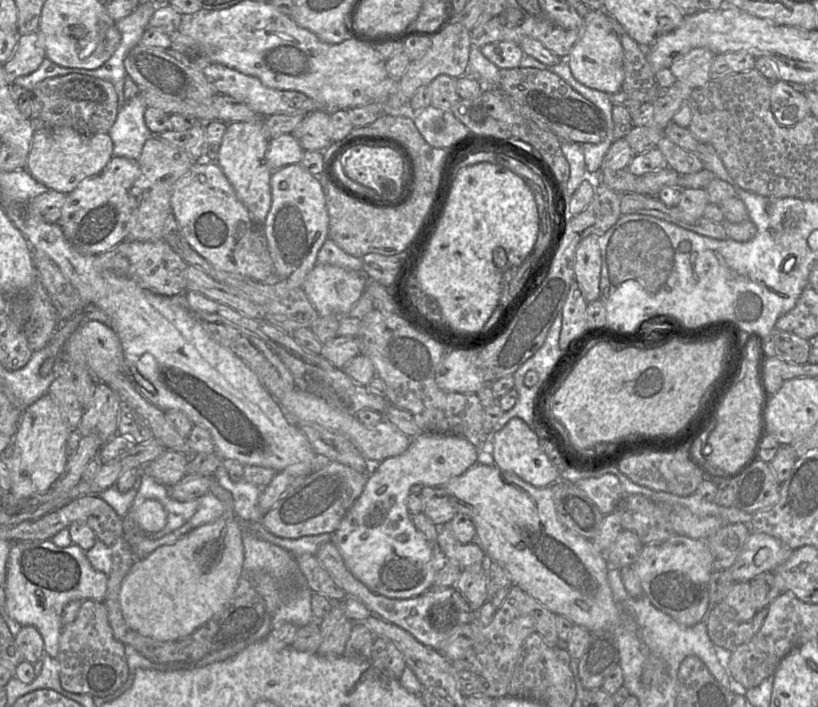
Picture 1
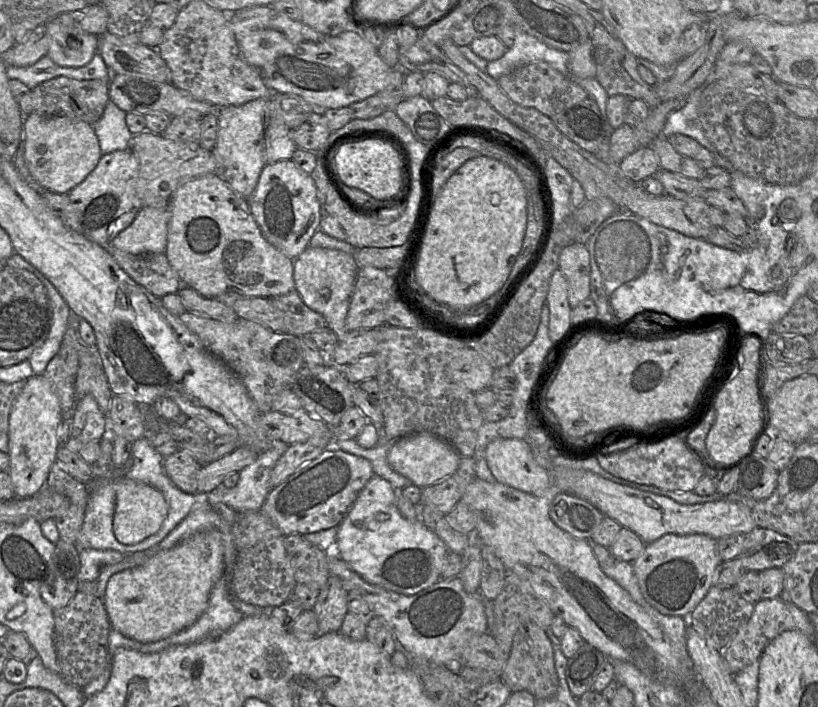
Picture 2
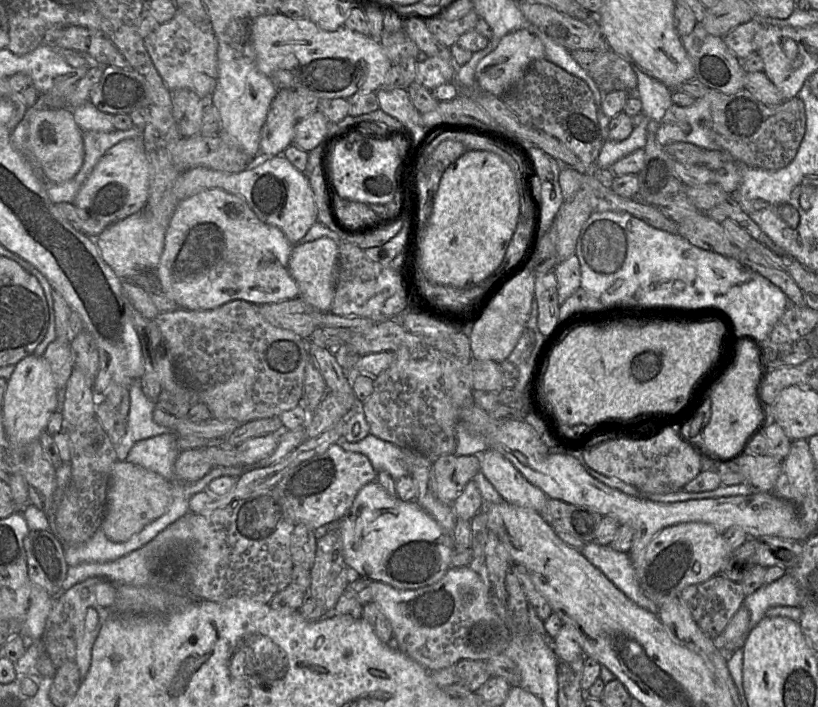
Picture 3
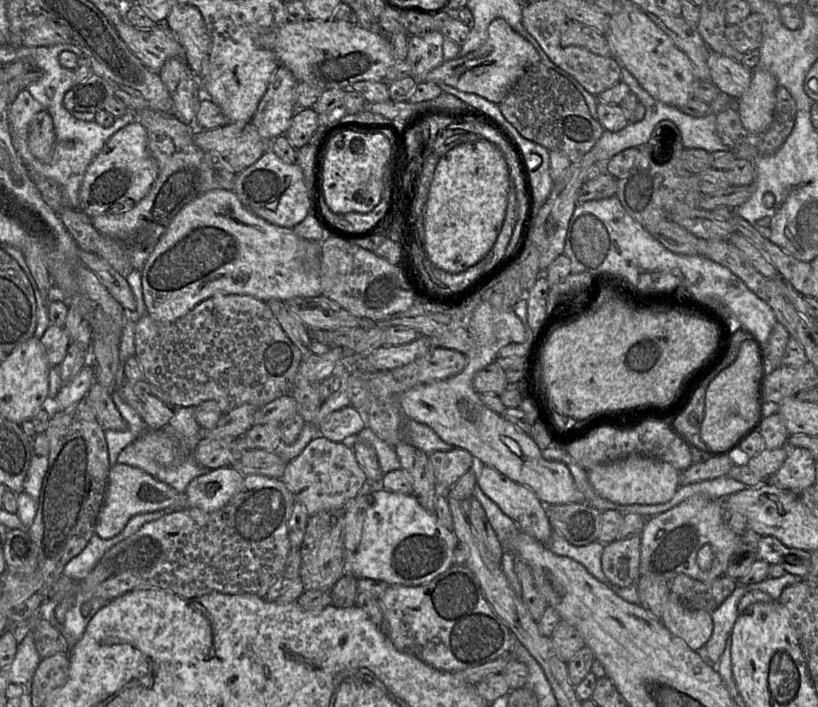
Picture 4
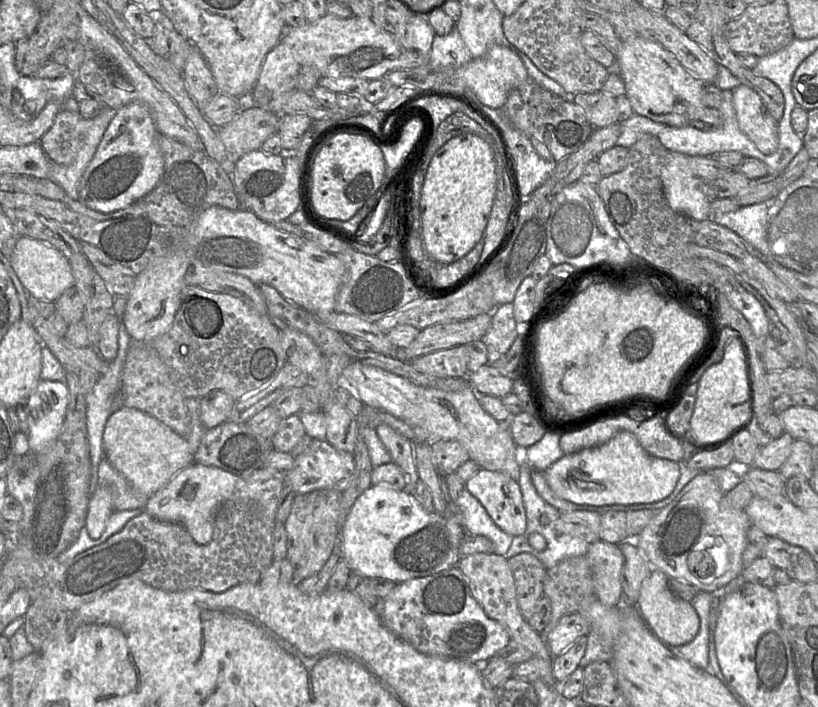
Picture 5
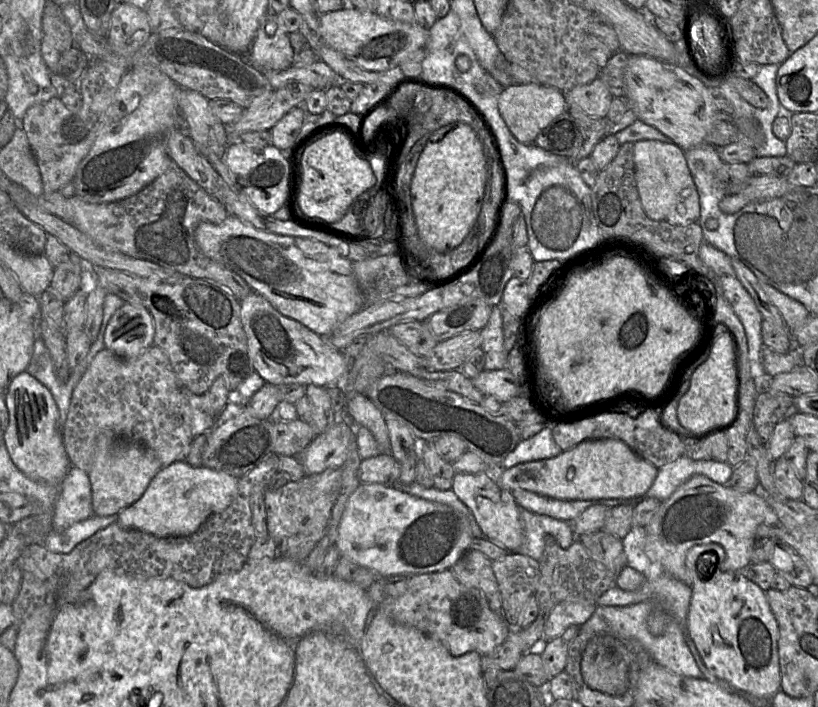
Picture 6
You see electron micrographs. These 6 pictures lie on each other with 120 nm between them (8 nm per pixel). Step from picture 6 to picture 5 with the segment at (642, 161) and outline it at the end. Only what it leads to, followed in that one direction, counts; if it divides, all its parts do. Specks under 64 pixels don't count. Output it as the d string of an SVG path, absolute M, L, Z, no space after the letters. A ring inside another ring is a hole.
M669 151L661 172L661 182L665 199L672 210L693 220L707 220L711 199L703 193L702 180L694 175L689 166L689 156Z

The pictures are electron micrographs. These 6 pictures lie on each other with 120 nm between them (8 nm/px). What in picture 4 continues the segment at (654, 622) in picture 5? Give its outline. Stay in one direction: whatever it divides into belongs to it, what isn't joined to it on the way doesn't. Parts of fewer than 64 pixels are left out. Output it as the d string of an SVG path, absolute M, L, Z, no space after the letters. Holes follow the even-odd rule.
M672 593L664 607L661 622L672 635L682 639L694 651L703 647L713 632L710 613L686 608Z

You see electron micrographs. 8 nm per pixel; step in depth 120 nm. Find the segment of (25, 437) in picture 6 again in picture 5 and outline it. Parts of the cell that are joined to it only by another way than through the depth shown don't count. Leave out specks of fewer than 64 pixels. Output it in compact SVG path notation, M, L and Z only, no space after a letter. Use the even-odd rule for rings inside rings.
M40 380L23 403L28 417L26 434L29 453L47 450L60 433L69 404L69 389L64 381Z

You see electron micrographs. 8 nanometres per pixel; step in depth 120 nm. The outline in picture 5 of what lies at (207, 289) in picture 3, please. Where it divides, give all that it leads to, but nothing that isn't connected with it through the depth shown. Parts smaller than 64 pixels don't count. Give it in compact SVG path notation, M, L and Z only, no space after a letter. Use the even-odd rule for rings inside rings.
M209 207L190 226L181 250L155 258L136 275L121 318L131 341L147 343L163 335L179 309L183 290L200 286L217 273L237 274L257 286L271 286L284 299L317 315L334 311L344 266L336 255L313 242L277 229L249 210Z

